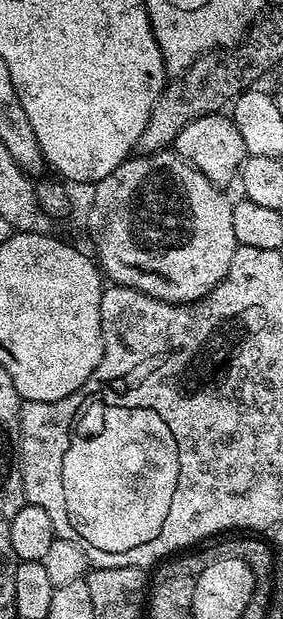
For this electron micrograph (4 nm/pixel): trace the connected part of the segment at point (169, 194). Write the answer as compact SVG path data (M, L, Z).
M176 152L130 156L92 189L89 233L97 244L95 260L112 284L143 291L172 305L187 305L206 297L227 275L238 246L231 223L233 201L222 186L213 185L207 175L188 165Z

